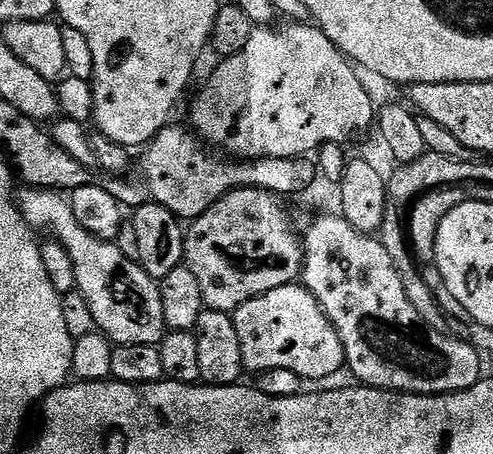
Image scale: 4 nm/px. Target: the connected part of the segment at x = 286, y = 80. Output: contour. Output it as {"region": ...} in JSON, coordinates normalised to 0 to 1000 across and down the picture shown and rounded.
{"region":[[[586,48],[576,55],[580,62],[562,62],[564,57],[548,57],[544,62],[521,62],[501,93],[501,101],[493,101],[493,110],[485,110],[485,119],[454,126],[442,139],[440,150],[432,159],[428,174],[414,178],[408,214],[391,229],[391,273],[387,282],[394,293],[418,319],[456,317],[456,326],[467,335],[467,346],[479,348],[489,357],[511,357],[517,352],[535,352],[540,348],[568,348],[572,352],[609,352],[623,346],[625,335],[641,337],[653,319],[669,313],[702,313],[714,304],[722,291],[740,291],[748,280],[753,284],[761,273],[761,227],[746,211],[742,187],[730,176],[726,152],[718,148],[710,134],[702,132],[684,104],[663,81],[649,62],[641,57],[613,57],[602,48]]]}

